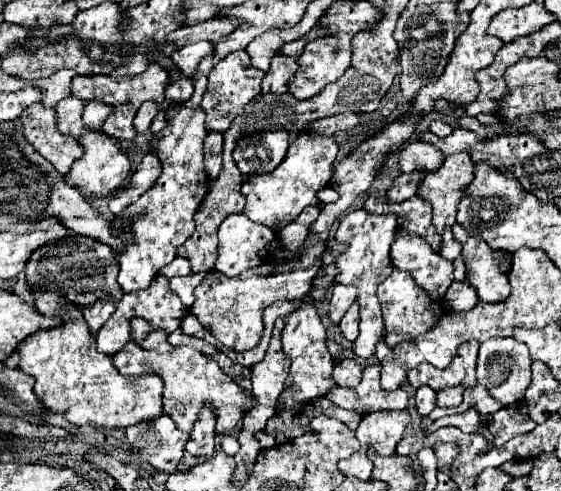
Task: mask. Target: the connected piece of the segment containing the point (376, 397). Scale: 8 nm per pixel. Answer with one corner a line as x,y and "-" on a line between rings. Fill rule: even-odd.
369,365
363,371
363,379
357,387
347,389
347,387
333,387
325,397
343,409
355,411
359,415
369,415
373,411
383,411
383,409
405,409
407,407
407,391
397,389
397,391
383,391
379,385
379,375
381,375
381,365

